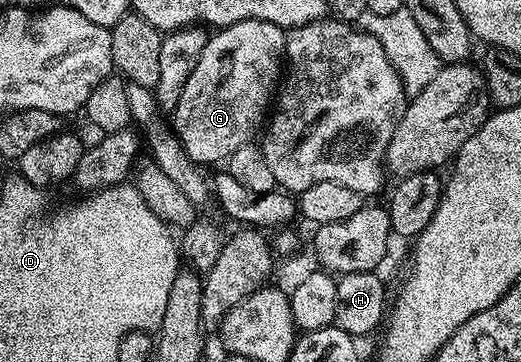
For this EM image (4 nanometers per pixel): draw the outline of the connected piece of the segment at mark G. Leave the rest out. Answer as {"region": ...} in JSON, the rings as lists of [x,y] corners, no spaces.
{"region":[[[252,19],[223,26],[207,38],[204,51],[201,52],[192,75],[188,77],[187,86],[172,114],[172,128],[191,161],[201,165],[225,162],[240,147],[249,144],[257,136],[266,119],[265,106],[269,101],[271,104],[282,75],[286,34],[278,24]]]}

